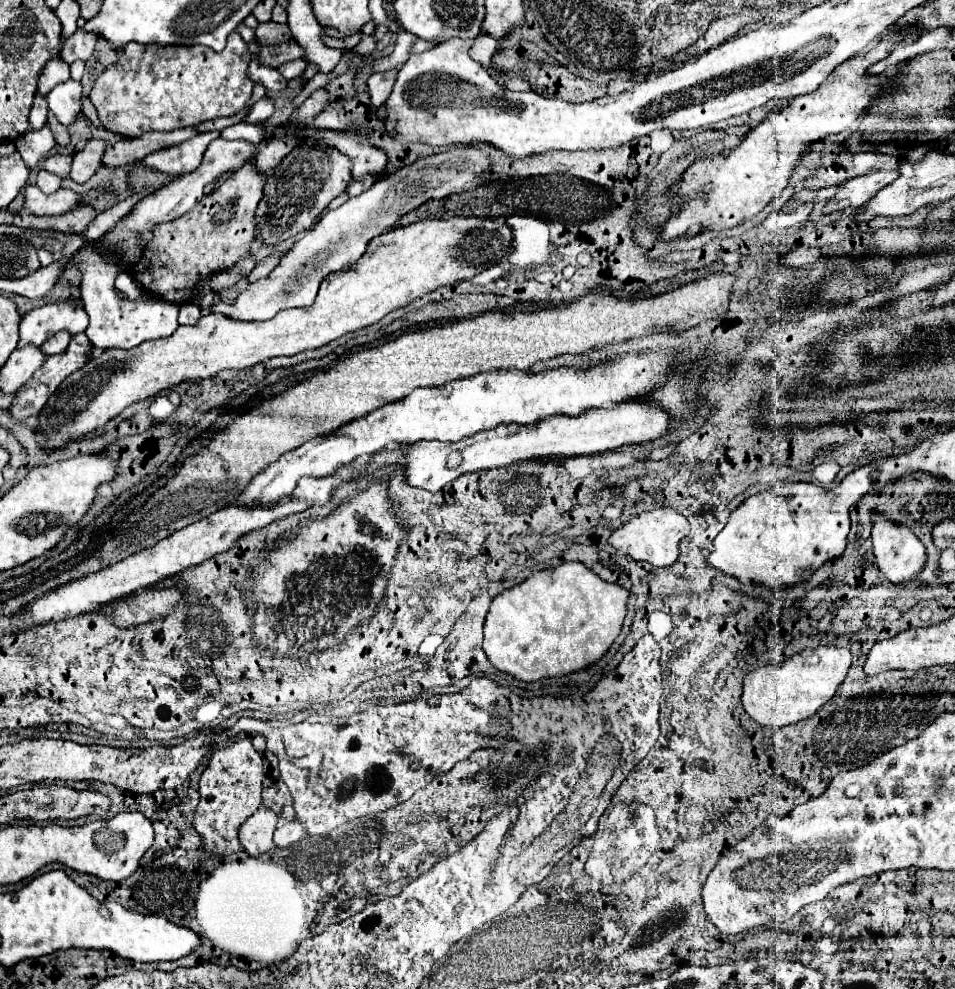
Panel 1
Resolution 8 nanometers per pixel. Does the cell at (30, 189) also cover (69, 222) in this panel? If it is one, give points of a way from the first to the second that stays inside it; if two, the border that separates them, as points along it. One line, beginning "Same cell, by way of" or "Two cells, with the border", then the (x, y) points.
Two cells, with the border (23, 211), (37, 216), (61, 215), (66, 214), (67, 212), (71, 212), (71, 210), (75, 210), (75, 208), (79, 208), (79, 206), (82, 206)

